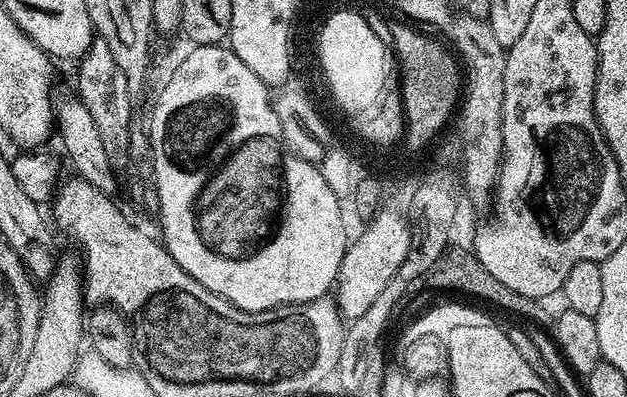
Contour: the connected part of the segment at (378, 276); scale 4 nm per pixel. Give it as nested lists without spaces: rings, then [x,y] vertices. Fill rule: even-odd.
[[[382,208],[375,217],[368,219],[365,231],[357,239],[348,243],[343,264],[337,273],[335,301],[337,310],[346,323],[354,322],[371,304],[375,304],[379,292],[391,284],[391,276],[403,264],[411,245],[411,226],[401,214]]]

